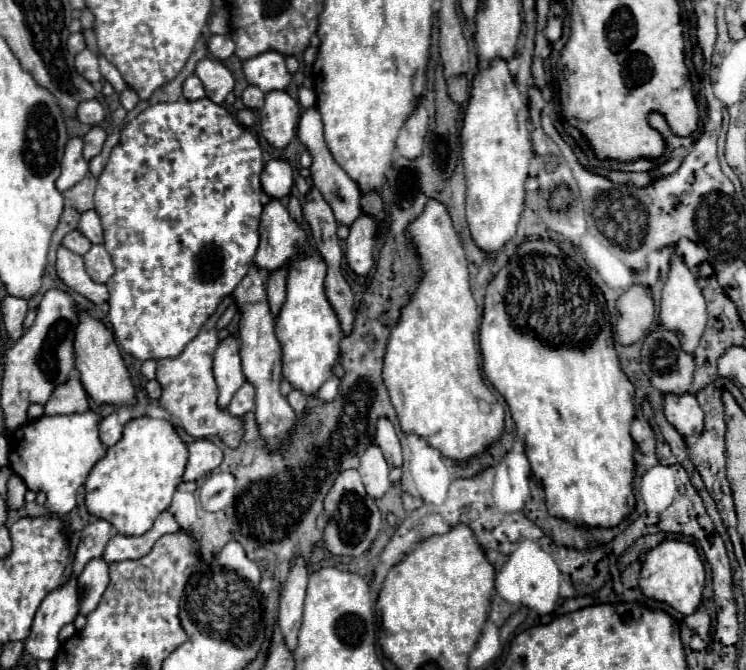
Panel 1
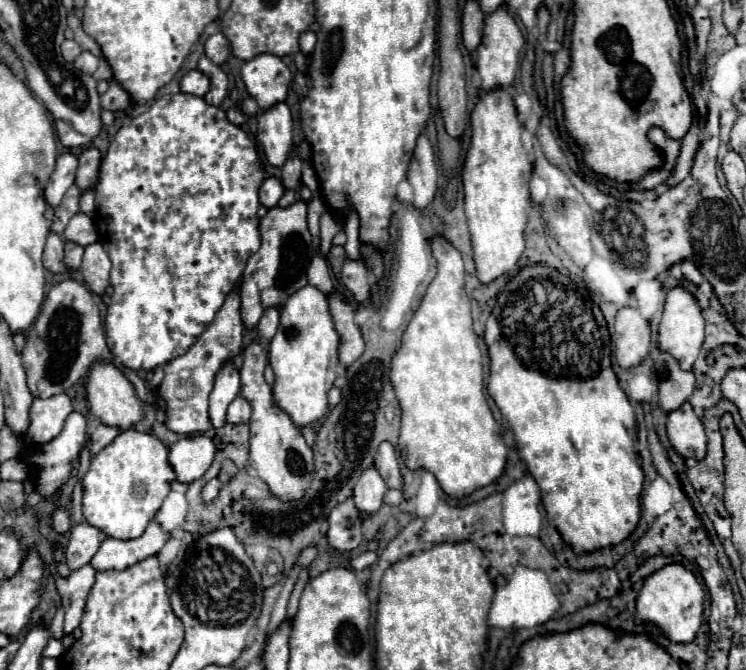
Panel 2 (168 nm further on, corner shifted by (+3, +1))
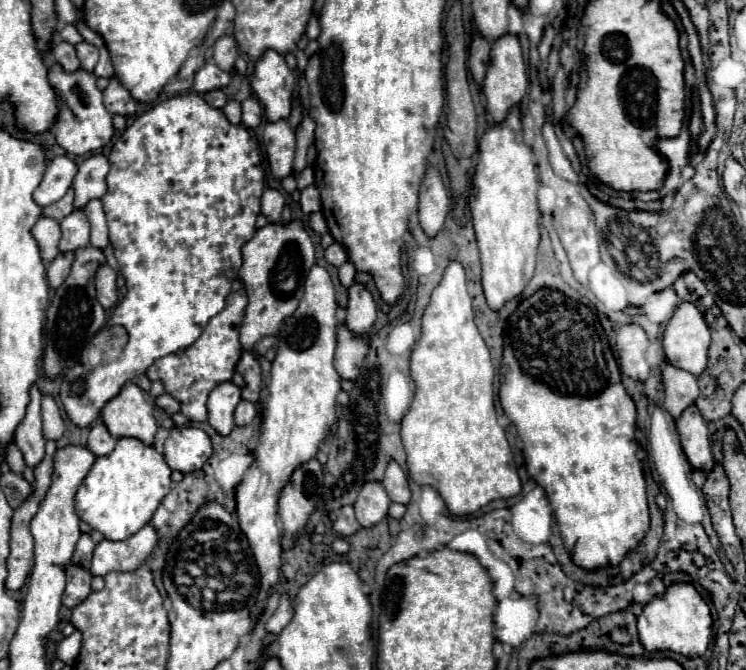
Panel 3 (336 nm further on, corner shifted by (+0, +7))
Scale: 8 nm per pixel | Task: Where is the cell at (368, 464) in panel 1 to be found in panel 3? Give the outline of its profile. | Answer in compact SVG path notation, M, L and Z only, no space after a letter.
M377 481L365 483L355 501L355 515L361 527L371 527L371 525L377 525L381 519L385 519L389 503L391 501L381 483Z

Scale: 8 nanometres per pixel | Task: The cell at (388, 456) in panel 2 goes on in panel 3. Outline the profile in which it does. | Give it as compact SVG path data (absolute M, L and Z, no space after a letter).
M389 461L385 475L383 475L383 487L387 489L387 495L391 501L395 503L403 503L407 505L411 499L411 491L409 491L409 483L407 477L403 473L403 469L397 465L397 461Z

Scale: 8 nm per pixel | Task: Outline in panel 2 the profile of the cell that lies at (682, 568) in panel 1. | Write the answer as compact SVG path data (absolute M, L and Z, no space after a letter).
M668 565L656 573L652 573L636 599L636 625L650 623L660 629L660 633L670 639L672 643L692 643L696 639L696 633L702 625L702 613L704 613L704 591L694 573L690 573L684 565Z

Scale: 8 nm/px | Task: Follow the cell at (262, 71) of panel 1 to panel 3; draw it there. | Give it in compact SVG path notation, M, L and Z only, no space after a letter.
M267 49L257 59L251 87L255 91L255 97L265 107L267 121L279 121L279 117L289 117L295 75L277 51Z

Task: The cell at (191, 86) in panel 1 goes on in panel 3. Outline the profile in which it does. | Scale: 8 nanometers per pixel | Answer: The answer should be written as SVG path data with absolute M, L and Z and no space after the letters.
M205 63L197 73L193 81L193 89L197 93L207 93L211 89L223 89L229 83L231 75L223 69L219 69L215 63Z

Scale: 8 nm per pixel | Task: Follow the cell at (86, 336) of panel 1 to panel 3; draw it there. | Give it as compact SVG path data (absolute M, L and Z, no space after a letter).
M125 383L121 393L105 403L101 417L113 437L135 437L147 445L153 443L157 431L153 405L135 383Z

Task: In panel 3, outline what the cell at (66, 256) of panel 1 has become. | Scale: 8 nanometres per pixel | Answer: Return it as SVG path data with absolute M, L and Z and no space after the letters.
M41 217L37 221L37 225L33 227L33 237L39 243L43 261L53 261L59 253L59 239L61 239L59 223L49 217Z

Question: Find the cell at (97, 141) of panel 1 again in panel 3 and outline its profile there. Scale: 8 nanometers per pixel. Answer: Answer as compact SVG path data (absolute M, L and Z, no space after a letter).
M95 153L87 157L73 179L75 189L75 207L83 207L89 199L101 199L107 191L105 175L109 173L109 161L103 153Z

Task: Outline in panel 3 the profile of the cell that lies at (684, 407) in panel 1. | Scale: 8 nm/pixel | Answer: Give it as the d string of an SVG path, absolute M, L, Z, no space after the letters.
M689 405L681 417L677 419L677 433L681 437L681 447L695 469L711 471L713 469L713 455L709 445L709 431L707 423L701 417L695 405Z

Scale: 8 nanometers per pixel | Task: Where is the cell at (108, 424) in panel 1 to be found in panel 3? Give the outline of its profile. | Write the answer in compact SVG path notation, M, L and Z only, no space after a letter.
M101 421L91 427L89 441L87 441L87 449L89 449L93 455L101 457L101 455L111 453L113 447L115 447L115 443L117 443L117 439L107 431L107 427L105 427Z

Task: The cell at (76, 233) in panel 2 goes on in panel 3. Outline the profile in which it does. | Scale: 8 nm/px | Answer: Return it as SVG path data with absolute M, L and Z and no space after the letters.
M75 209L75 213L67 215L61 221L61 233L63 233L59 241L61 251L75 251L79 247L87 247L89 245L89 219L85 217L81 209Z

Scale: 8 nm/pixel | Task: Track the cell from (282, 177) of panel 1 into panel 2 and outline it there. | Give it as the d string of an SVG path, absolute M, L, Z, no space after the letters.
M270 177L260 187L260 205L264 205L266 209L272 209L272 207L278 205L282 195L284 195L282 183L276 177Z

